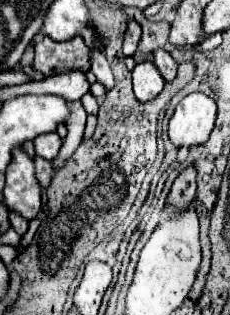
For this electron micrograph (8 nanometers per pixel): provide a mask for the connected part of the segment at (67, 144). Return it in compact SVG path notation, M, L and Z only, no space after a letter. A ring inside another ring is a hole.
M80 100L68 102L69 116L65 120L67 124L67 138L63 140L63 146L59 150L59 154L53 160L53 168L59 170L59 166L63 166L69 156L77 150L77 146L83 140L83 130L85 130L85 120L87 120L87 112Z

